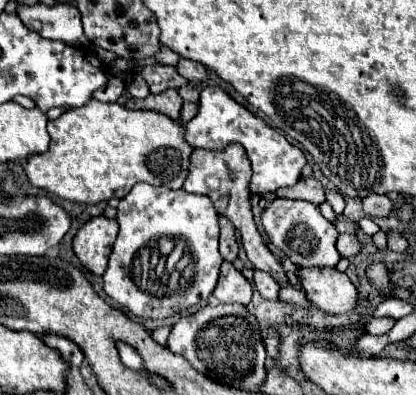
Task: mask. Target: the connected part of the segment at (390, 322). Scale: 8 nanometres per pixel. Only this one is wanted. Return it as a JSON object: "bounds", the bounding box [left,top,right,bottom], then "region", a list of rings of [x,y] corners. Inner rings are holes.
{"bounds":[366,317,395,335],"region":[[[389,317],[373,318],[366,325],[366,331],[372,335],[383,335],[391,330],[395,322],[395,319]]]}

